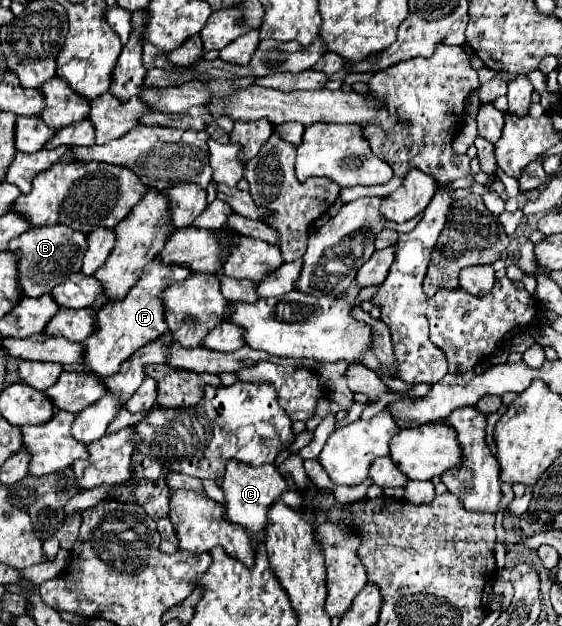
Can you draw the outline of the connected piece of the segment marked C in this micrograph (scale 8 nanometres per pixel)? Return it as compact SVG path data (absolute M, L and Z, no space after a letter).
M229 460L227 468L225 468L225 474L217 484L225 494L225 504L223 504L225 518L229 518L231 522L235 522L235 524L239 524L239 526L243 526L243 528L247 528L251 532L263 530L263 526L267 524L267 508L281 494L283 494L282 500L287 506L295 506L295 508L301 506L301 498L299 498L299 494L295 490L288 489L283 493L283 490L287 488L287 482L273 464L253 468L253 466L243 466L243 462Z

